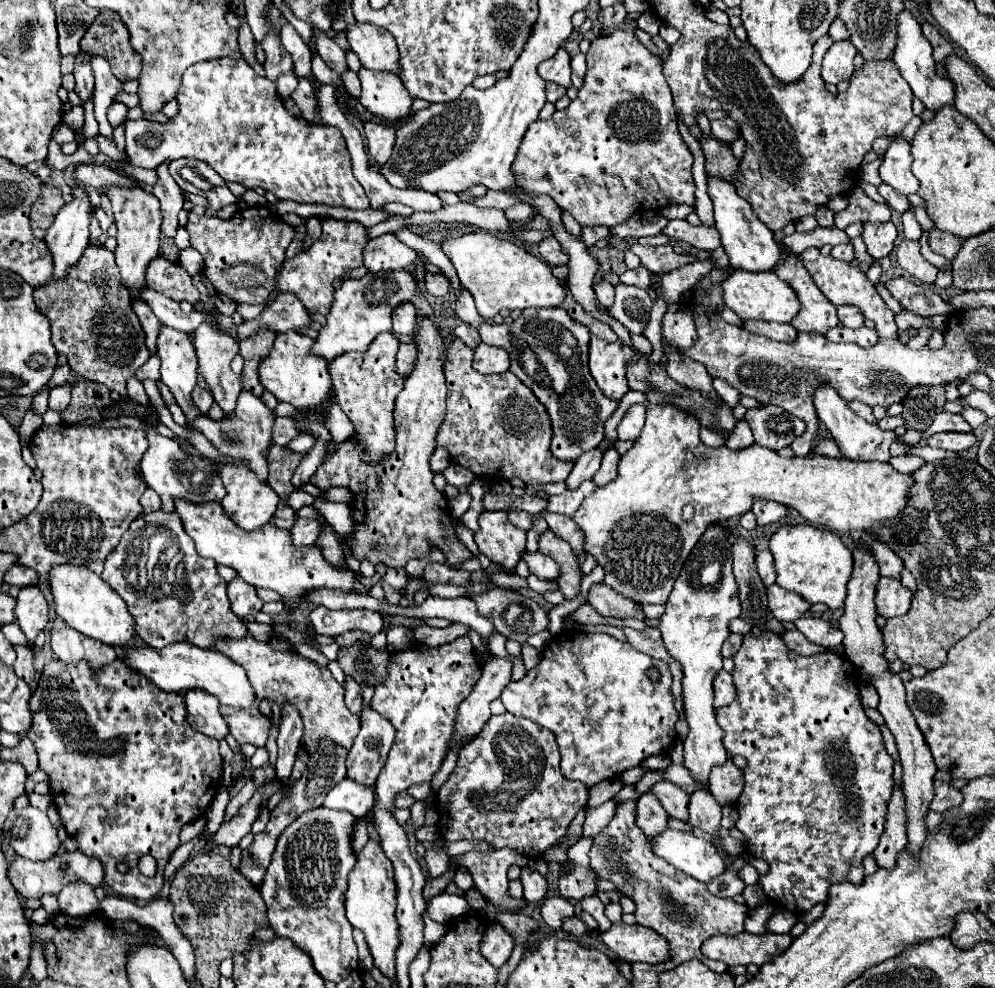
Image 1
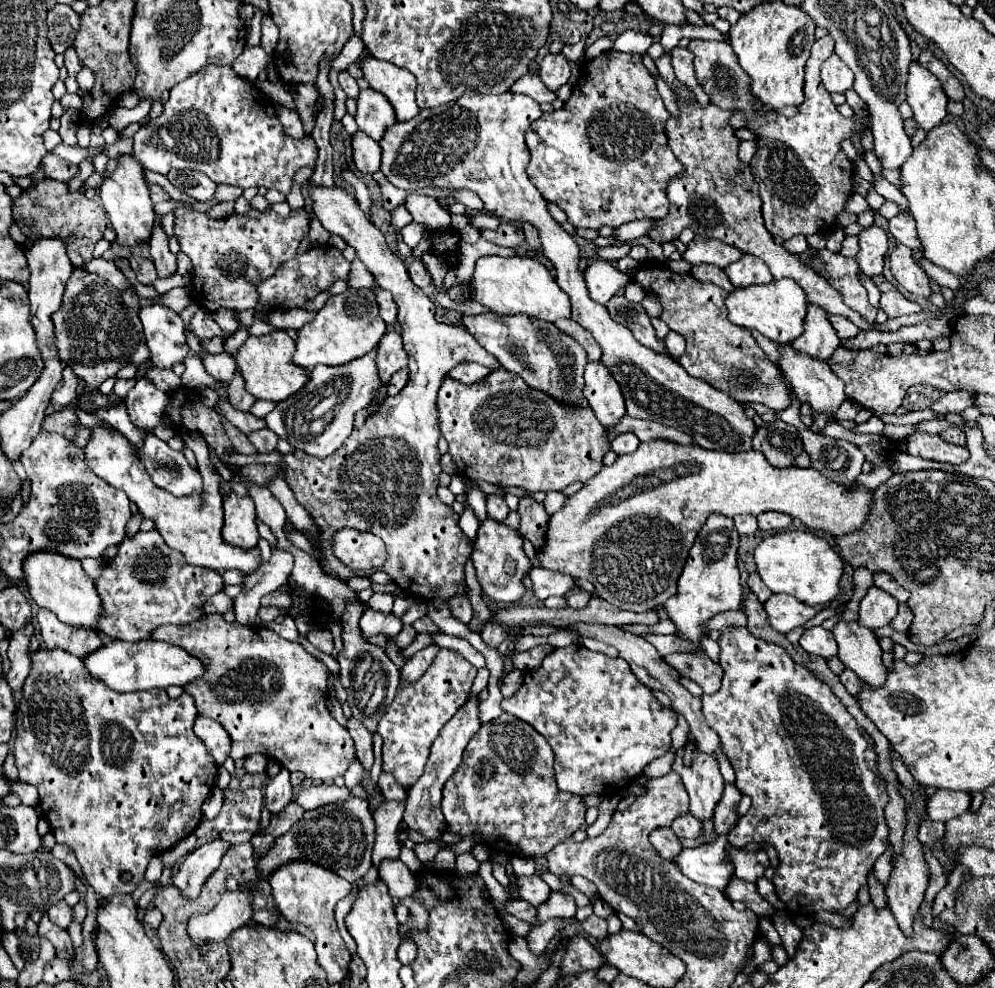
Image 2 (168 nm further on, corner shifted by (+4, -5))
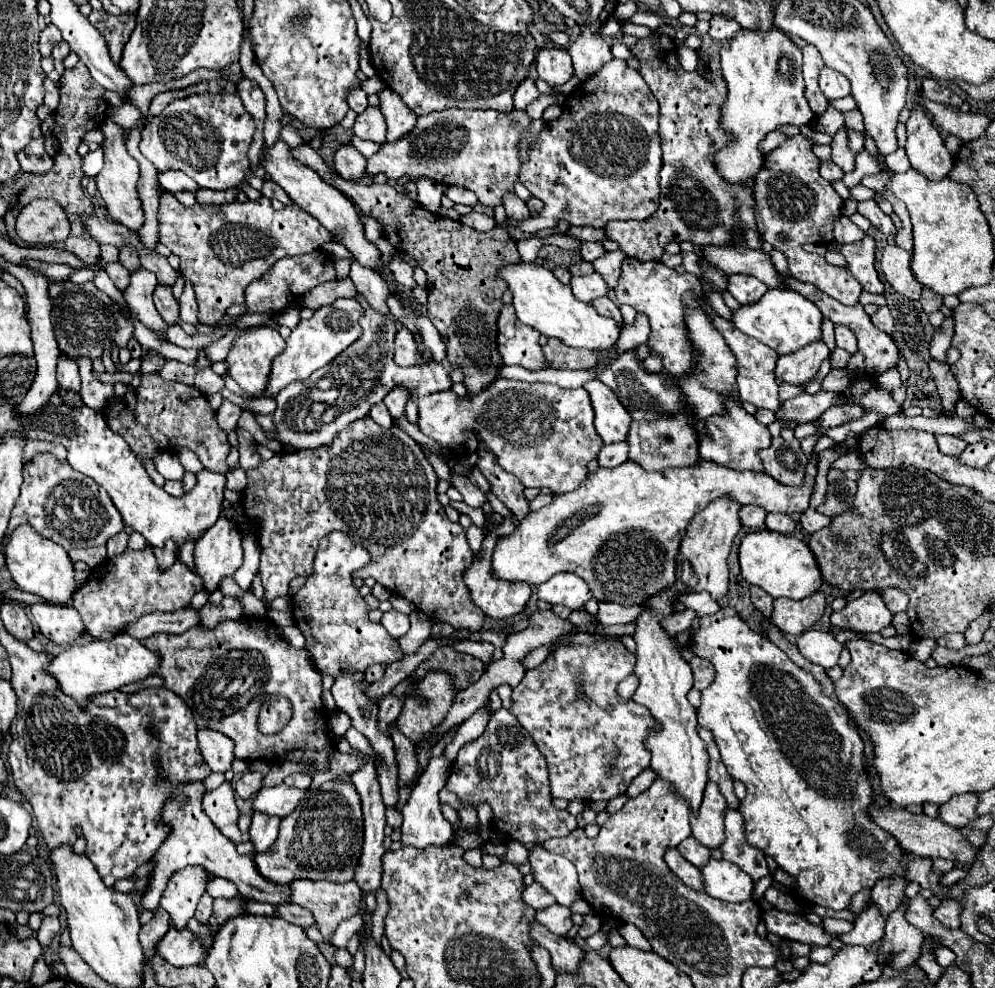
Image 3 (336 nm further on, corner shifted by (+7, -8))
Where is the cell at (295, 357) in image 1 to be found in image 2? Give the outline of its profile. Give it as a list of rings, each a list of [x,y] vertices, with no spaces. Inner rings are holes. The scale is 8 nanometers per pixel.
[[[276,331],[272,335],[262,337],[248,337],[246,343],[236,353],[236,363],[242,377],[246,379],[248,393],[252,393],[256,399],[268,399],[274,403],[280,403],[290,395],[298,393],[298,389],[302,389],[310,379],[306,369],[298,369],[298,365],[292,363],[292,357],[294,357],[294,339],[290,339],[286,331]]]

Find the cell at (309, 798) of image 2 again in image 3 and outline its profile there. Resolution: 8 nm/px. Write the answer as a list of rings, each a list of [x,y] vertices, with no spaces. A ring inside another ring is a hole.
[[[285,784],[281,786],[273,786],[273,788],[261,788],[255,794],[253,800],[253,810],[267,814],[267,816],[287,816],[293,812],[293,808],[297,806],[297,802],[305,796],[305,790],[297,790],[297,788],[289,788]]]

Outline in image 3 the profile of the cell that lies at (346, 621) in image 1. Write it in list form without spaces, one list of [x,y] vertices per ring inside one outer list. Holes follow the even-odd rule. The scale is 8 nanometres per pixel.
[[[391,610],[391,612],[385,612],[383,618],[381,618],[381,624],[385,626],[385,630],[393,636],[393,638],[401,638],[407,630],[409,630],[409,616],[397,612],[397,610]]]

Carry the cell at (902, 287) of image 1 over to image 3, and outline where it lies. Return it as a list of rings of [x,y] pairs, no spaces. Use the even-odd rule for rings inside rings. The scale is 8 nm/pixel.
[[[887,306],[879,308],[877,314],[871,316],[871,322],[873,322],[875,328],[879,328],[879,330],[885,332],[885,334],[891,334],[891,332],[893,332],[893,316],[891,316],[891,312],[889,312]]]

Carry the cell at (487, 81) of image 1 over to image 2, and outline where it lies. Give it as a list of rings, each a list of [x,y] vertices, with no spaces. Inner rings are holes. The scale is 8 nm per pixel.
[[[528,73],[528,75],[520,77],[510,89],[516,91],[516,93],[524,93],[524,95],[532,97],[538,103],[554,103],[556,101],[556,93],[546,89],[546,85],[540,81],[538,75]]]

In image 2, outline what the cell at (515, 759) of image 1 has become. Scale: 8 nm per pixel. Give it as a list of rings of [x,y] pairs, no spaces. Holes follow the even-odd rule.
[[[510,713],[484,723],[470,739],[460,767],[444,785],[442,813],[450,833],[480,835],[482,843],[506,855],[542,857],[582,827],[584,797],[562,793],[554,781],[554,757],[548,741]]]

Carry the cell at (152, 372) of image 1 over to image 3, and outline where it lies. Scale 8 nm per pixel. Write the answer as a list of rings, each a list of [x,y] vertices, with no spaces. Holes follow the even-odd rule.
[[[82,356],[77,360],[77,364],[81,370],[81,380],[83,380],[79,390],[83,404],[95,410],[103,410],[113,398],[113,384],[101,384],[91,376],[91,360],[87,360],[87,357]]]

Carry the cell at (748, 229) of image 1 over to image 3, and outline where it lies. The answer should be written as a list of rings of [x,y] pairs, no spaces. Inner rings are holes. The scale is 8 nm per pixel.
[[[731,276],[729,278],[729,288],[727,288],[733,298],[741,304],[741,306],[747,306],[747,304],[755,304],[759,302],[759,298],[767,292],[767,286],[757,280],[755,276]]]

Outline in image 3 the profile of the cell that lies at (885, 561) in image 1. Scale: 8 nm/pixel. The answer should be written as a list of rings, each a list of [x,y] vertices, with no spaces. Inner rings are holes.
[[[887,588],[883,590],[883,600],[885,600],[885,606],[897,614],[897,612],[905,612],[907,610],[907,602],[909,602],[909,596],[897,588]]]

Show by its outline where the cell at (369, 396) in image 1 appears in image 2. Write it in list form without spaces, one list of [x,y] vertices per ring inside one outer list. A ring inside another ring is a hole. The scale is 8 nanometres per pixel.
[[[386,331],[376,349],[378,349],[376,365],[378,365],[378,377],[382,377],[382,389],[374,393],[372,405],[380,405],[388,397],[386,387],[390,383],[392,373],[408,365],[408,355],[402,347],[402,337],[396,331]]]

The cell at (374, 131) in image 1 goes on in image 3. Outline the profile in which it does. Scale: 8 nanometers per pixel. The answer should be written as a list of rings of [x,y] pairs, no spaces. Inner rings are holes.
[[[343,144],[339,146],[339,150],[333,156],[333,164],[335,164],[335,172],[345,178],[345,180],[361,180],[365,176],[365,156],[353,148],[351,144]]]

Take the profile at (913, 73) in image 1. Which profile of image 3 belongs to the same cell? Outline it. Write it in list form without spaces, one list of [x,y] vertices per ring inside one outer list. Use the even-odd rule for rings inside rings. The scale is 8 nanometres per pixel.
[[[917,96],[919,108],[911,112],[907,120],[907,144],[905,152],[911,162],[911,168],[917,170],[927,180],[941,180],[953,168],[953,158],[947,152],[937,128],[931,124],[923,110],[923,102]]]

